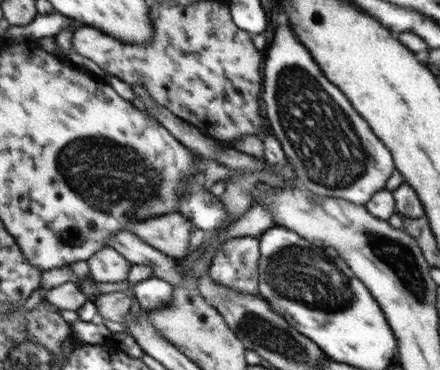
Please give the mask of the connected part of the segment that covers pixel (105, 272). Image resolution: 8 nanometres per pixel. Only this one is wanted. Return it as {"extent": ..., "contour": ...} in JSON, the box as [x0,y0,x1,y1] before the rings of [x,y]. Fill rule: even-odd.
{"extent":[87,246,131,282],"contour":[[[111,246],[95,252],[87,260],[93,279],[97,282],[122,282],[127,280],[131,266],[122,254]]]}

